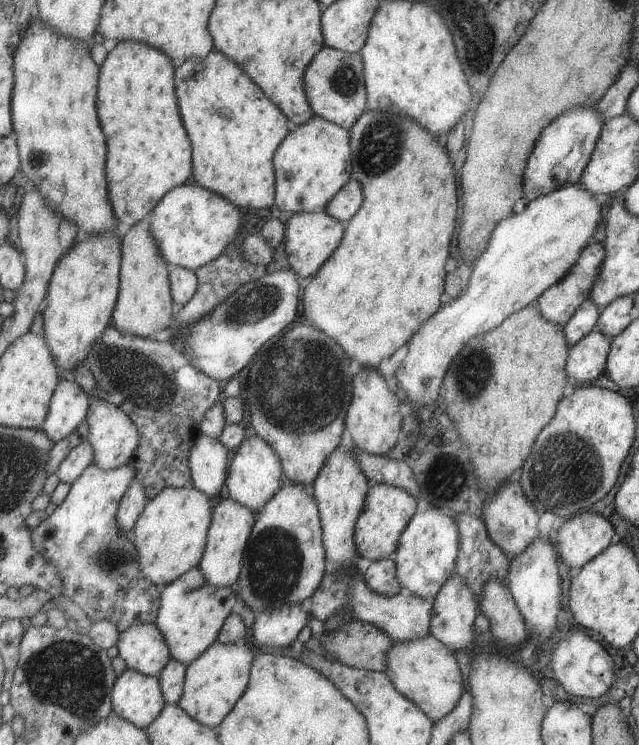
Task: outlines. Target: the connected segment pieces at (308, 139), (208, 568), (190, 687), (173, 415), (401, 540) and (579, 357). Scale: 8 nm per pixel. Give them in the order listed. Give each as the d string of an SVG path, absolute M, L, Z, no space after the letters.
M311 115L302 125L291 126L272 156L274 168L274 204L279 210L304 213L322 210L324 204L349 180L351 149L348 132L317 115Z
M231 497L221 499L212 509L212 517L206 530L206 543L198 567L207 583L229 587L238 580L247 539L251 534L255 512L235 502Z
M213 642L193 662L186 665L182 693L177 704L194 718L195 722L217 729L247 686L251 659L251 650L243 642Z
M111 322L91 343L86 352L85 365L95 381L93 396L118 406L131 419L139 433L139 444L131 465L134 478L142 485L148 500L165 487L185 486L190 479L188 448L191 448L193 439L200 434L199 421L204 410L219 398L222 384L195 370L188 358L166 339L138 337L116 329Z
M437 508L415 513L399 535L395 551L397 582L412 595L432 600L440 586L454 572L459 535L455 521Z
M593 330L568 347L565 370L569 378L583 384L605 374L606 358L611 339Z

